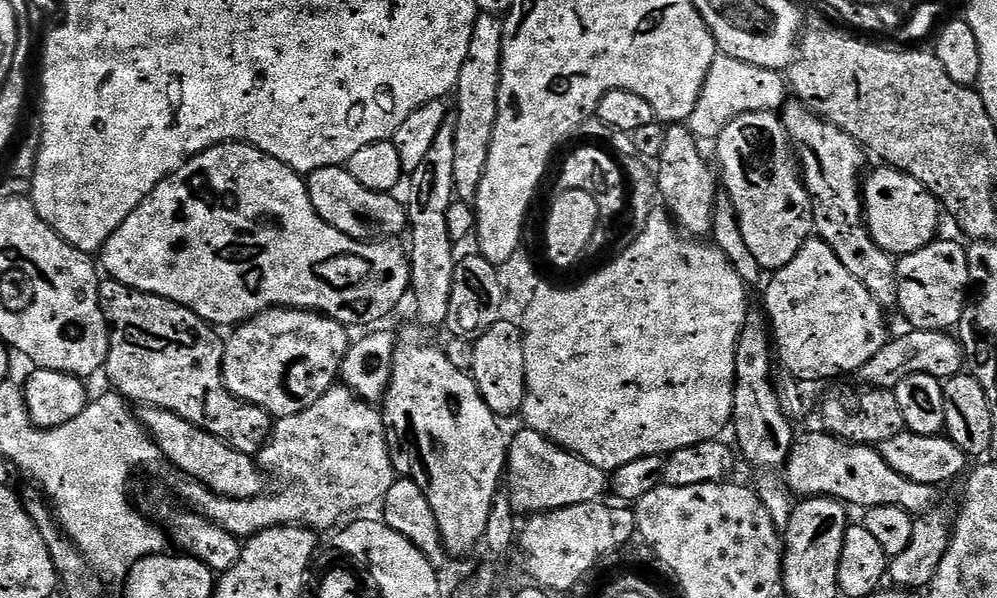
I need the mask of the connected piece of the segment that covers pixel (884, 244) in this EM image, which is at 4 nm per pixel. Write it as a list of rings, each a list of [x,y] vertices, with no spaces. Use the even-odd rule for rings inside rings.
[[[880,166],[877,172],[869,171],[862,184],[864,197],[864,223],[874,242],[883,252],[899,258],[914,254],[937,239],[942,217],[942,205],[922,182],[910,178],[891,166]]]

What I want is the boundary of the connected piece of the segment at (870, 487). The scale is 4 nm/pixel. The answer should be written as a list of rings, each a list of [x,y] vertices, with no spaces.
[[[823,430],[808,432],[793,443],[788,463],[782,469],[782,479],[793,497],[827,496],[829,500],[839,500],[841,504],[859,510],[898,506],[913,514],[923,514],[935,505],[932,503],[936,500],[937,492],[931,484],[910,482],[902,478],[898,470],[890,470],[875,447],[851,444]]]

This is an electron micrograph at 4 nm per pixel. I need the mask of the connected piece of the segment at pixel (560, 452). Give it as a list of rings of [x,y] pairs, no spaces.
[[[524,426],[521,429],[508,444],[506,469],[506,495],[517,513],[539,514],[566,506],[594,504],[603,497],[600,496],[603,492],[609,491],[610,476],[604,469],[575,456],[573,452],[567,452],[533,428]]]

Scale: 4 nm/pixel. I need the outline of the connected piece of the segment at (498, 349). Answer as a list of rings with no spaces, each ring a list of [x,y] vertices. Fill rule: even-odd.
[[[502,318],[486,330],[473,343],[474,362],[470,371],[472,380],[478,386],[486,406],[497,418],[512,416],[521,411],[526,394],[526,354],[524,353],[524,334],[519,323]]]

